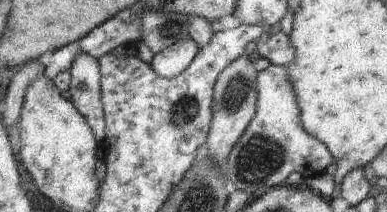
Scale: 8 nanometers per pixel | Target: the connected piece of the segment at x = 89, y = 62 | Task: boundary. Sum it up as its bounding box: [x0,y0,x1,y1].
[68,53,106,141]

